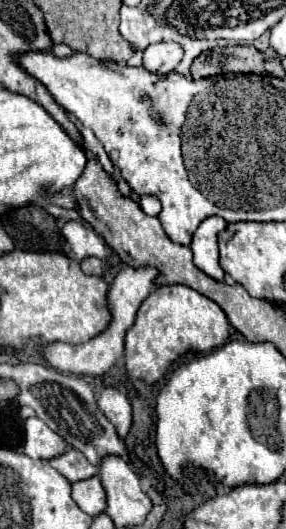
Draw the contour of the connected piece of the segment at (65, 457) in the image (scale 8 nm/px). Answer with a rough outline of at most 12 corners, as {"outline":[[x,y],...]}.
{"outline":[[66,448],[50,458],[68,482],[98,474],[82,452]]}

